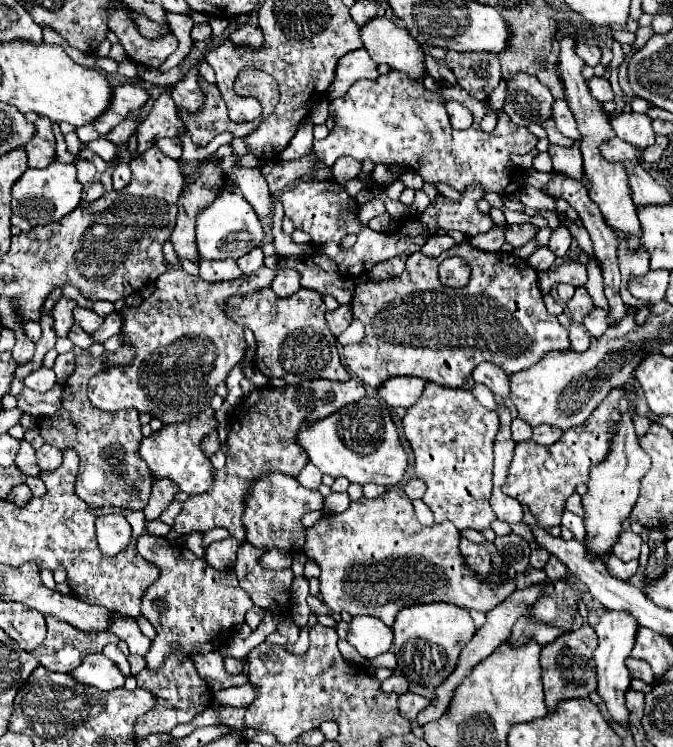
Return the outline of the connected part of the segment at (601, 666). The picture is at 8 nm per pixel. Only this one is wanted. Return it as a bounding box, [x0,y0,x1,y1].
[594,609,638,729]

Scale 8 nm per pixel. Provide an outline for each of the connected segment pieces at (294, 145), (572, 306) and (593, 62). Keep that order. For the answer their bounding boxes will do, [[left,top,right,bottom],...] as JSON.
[[280,119,314,161],[566,287,594,323],[576,43,602,67]]

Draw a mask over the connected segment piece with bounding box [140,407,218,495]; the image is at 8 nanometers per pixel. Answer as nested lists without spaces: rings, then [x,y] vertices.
[[[208,407],[196,419],[190,419],[188,423],[176,423],[176,425],[164,425],[160,431],[152,433],[150,437],[144,437],[140,443],[140,457],[148,463],[154,479],[172,479],[180,491],[186,491],[188,495],[204,493],[212,487],[212,463],[204,457],[200,444],[202,437],[208,435],[208,431],[218,429],[218,421],[214,417],[214,409]]]

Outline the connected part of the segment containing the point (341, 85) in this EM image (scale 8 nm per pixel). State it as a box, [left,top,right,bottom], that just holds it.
[328,49,378,99]

